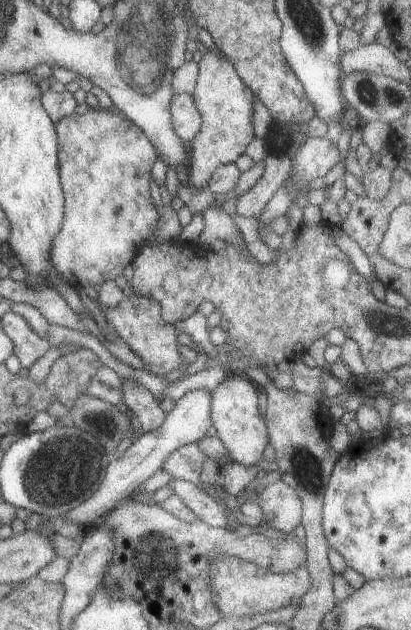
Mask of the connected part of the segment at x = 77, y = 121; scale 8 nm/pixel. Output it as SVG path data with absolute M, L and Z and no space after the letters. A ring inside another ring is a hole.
M88 107L85 113L70 114L55 124L58 144L58 175L63 193L60 231L52 239L50 264L55 277L70 286L93 287L114 280L136 257L158 221L159 214L150 197L150 168L158 154L148 138L115 109Z

